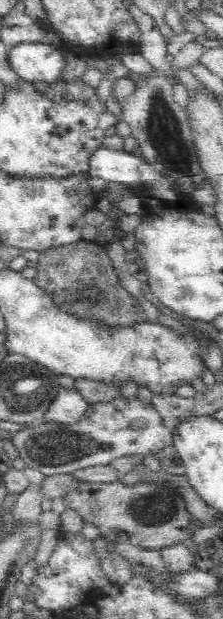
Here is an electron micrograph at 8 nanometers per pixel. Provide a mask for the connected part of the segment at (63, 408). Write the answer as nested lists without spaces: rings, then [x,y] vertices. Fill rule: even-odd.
[[[61,389],[55,403],[46,409],[41,424],[75,427],[85,417],[89,409],[90,405],[82,401],[77,391],[69,393],[69,391]]]

